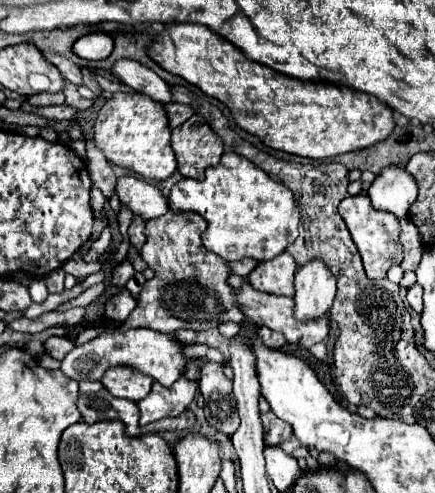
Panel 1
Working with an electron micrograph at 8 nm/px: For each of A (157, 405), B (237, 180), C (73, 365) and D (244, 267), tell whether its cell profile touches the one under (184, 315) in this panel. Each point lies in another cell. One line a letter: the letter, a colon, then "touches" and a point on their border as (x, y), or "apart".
A: apart
B: touches (202, 232)
C: touches (145, 327)
D: touches (227, 268)

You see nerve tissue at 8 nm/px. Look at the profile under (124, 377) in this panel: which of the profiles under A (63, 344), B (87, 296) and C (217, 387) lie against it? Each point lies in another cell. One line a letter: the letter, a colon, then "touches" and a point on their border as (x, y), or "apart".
A: apart
B: apart
C: apart

